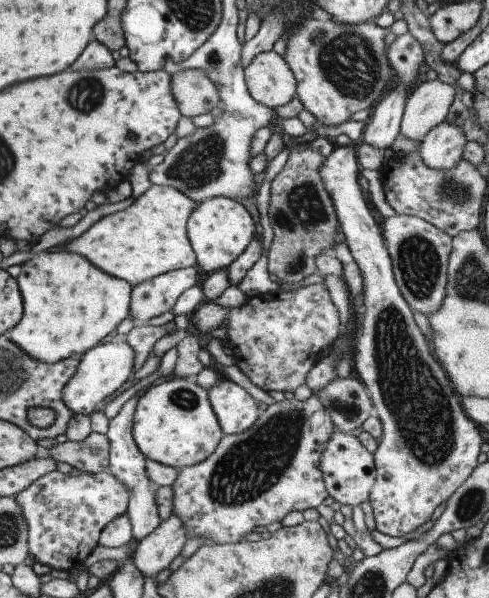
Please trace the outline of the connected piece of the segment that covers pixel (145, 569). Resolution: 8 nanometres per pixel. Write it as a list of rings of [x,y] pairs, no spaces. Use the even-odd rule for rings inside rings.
[[[171,514],[169,517],[161,520],[153,532],[135,544],[132,562],[143,578],[150,575],[155,576],[163,568],[169,567],[173,558],[180,554],[185,542],[186,526],[177,515]]]

